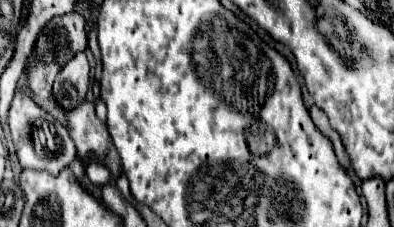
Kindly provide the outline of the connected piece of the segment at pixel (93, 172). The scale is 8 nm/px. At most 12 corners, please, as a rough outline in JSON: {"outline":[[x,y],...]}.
{"outline":[[96,160],[86,162],[86,176],[92,184],[104,186],[110,170]]}

